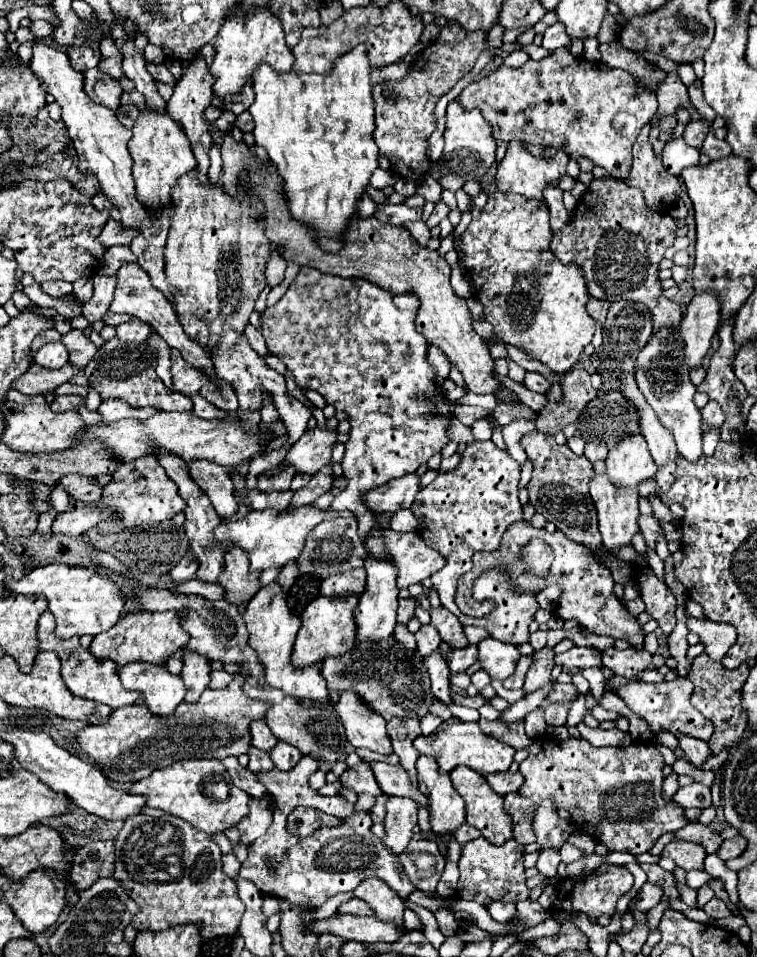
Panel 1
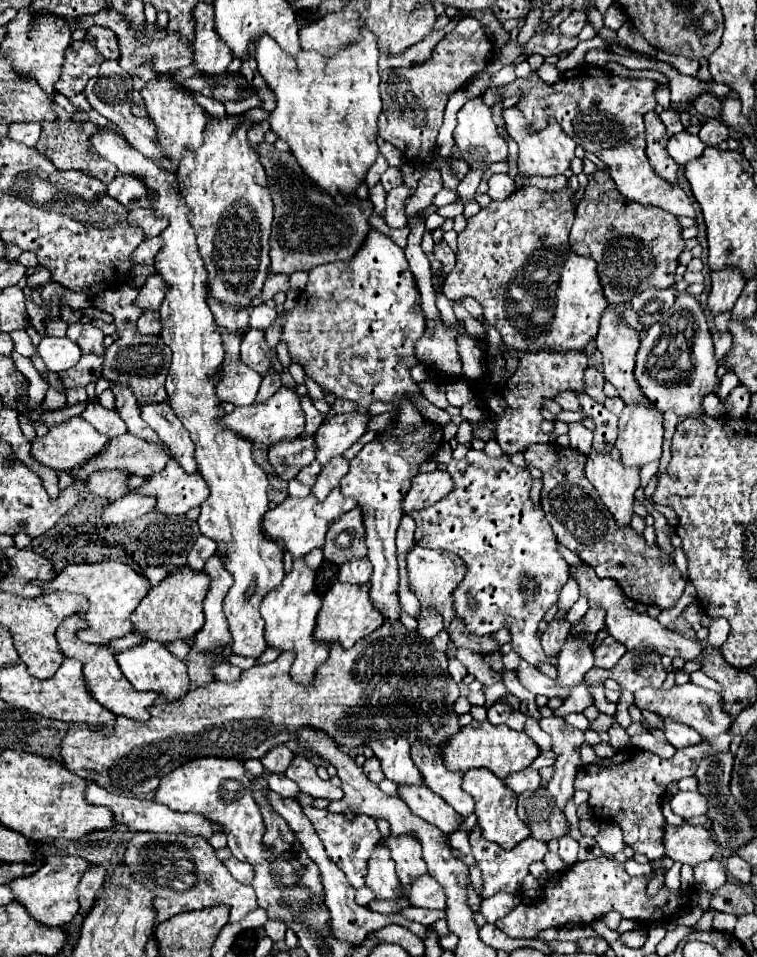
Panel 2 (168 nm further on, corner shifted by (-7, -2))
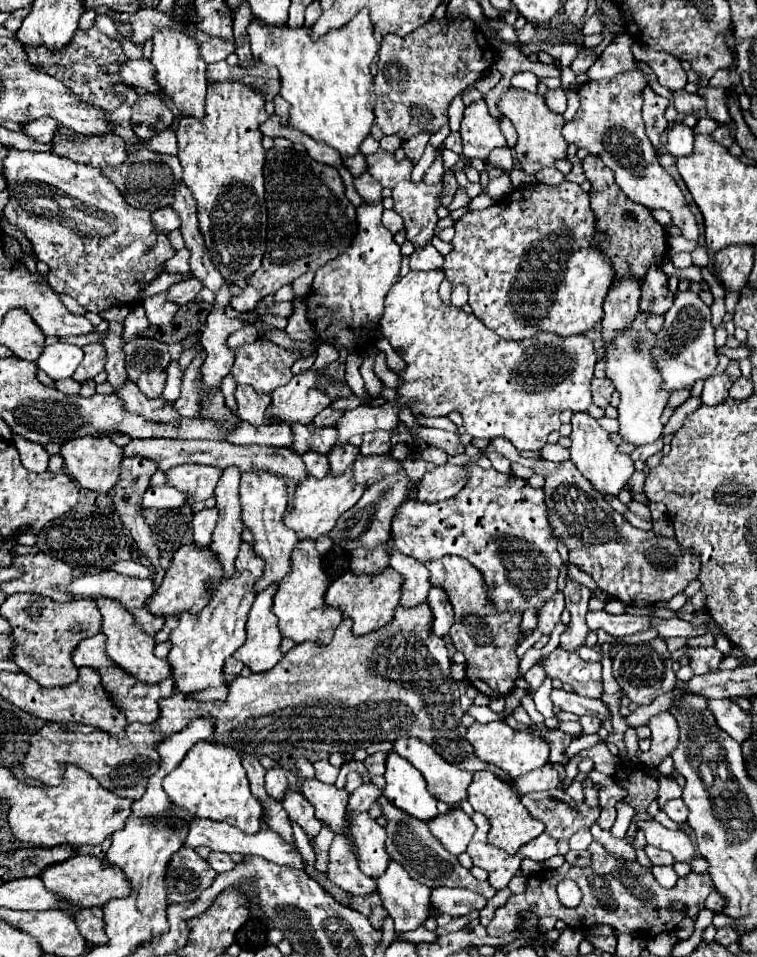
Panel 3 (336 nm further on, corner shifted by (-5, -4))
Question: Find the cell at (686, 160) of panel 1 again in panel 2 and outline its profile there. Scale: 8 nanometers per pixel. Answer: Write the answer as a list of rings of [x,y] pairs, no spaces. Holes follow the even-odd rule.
[[[686,130],[670,136],[670,140],[668,140],[668,154],[680,166],[684,166],[686,162],[698,158],[702,154],[702,148],[704,148],[702,140],[698,136],[694,136],[694,134],[688,134]]]

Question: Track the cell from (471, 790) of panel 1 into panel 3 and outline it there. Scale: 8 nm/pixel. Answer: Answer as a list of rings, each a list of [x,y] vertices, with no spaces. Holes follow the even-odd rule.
[[[474,772],[472,784],[468,786],[468,802],[476,812],[482,812],[490,822],[492,828],[488,832],[488,842],[496,848],[506,850],[508,854],[516,854],[522,844],[530,842],[532,838],[544,832],[544,824],[530,818],[528,810],[522,806],[520,796],[512,790],[512,786],[504,780],[498,780],[490,772]]]

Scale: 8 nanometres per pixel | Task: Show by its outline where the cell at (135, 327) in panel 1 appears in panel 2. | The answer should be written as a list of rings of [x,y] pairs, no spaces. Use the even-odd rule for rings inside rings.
[[[146,310],[140,320],[136,322],[136,326],[140,328],[140,332],[150,332],[150,334],[160,334],[162,324],[160,324],[160,312],[152,312]]]

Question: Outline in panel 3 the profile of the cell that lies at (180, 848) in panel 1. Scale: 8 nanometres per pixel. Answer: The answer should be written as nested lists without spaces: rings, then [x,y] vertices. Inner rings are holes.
[[[180,848],[166,868],[168,904],[196,900],[216,878],[210,864],[192,848]]]

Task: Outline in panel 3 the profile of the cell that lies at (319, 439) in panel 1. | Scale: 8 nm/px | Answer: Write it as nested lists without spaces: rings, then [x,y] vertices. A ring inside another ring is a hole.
[[[442,270],[428,272],[408,272],[400,278],[386,296],[386,308],[380,318],[380,332],[386,336],[394,350],[402,350],[402,358],[406,360],[406,370],[398,372],[404,386],[398,388],[398,402],[390,402],[384,406],[358,406],[354,410],[344,412],[344,416],[336,422],[338,442],[336,446],[346,444],[356,434],[368,434],[376,430],[392,432],[400,418],[400,406],[410,402],[412,414],[422,416],[446,416],[452,410],[458,410],[464,418],[464,428],[474,438],[508,438],[516,450],[534,450],[540,452],[546,444],[546,436],[552,430],[560,428],[560,412],[562,410],[588,410],[592,404],[590,394],[590,378],[596,364],[596,352],[592,342],[586,336],[570,336],[562,338],[550,332],[536,334],[528,340],[508,342],[486,328],[474,314],[466,314],[456,306],[448,306],[438,296],[438,286],[442,282]]]

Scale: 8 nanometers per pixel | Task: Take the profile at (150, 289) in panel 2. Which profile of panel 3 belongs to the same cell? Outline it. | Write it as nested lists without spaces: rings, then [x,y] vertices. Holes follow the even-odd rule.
[[[190,278],[190,280],[182,280],[182,282],[172,284],[172,286],[168,288],[168,292],[166,292],[166,294],[168,294],[170,302],[184,306],[184,304],[188,304],[188,302],[192,302],[192,300],[194,300],[194,296],[200,292],[200,288],[202,288],[200,280]]]

